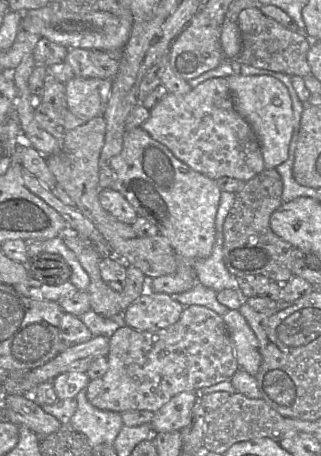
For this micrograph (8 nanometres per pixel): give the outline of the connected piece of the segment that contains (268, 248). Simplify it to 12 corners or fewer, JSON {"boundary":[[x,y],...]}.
{"boundary":[[265,169],[236,193],[224,225],[233,276],[292,276],[295,247],[270,217],[283,182]]}

